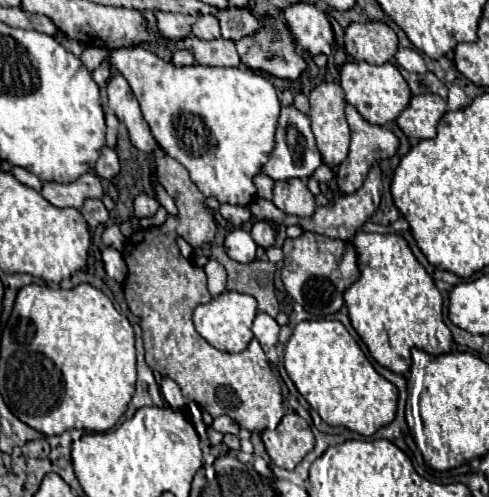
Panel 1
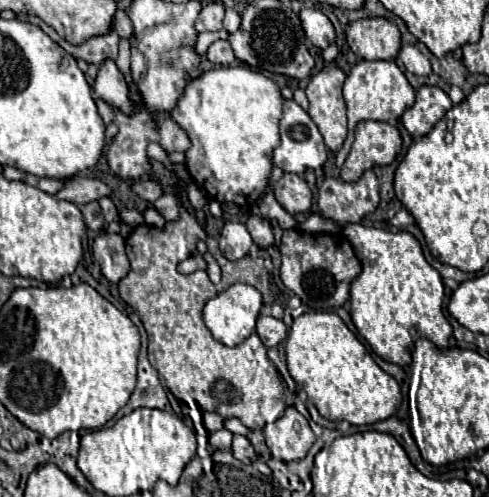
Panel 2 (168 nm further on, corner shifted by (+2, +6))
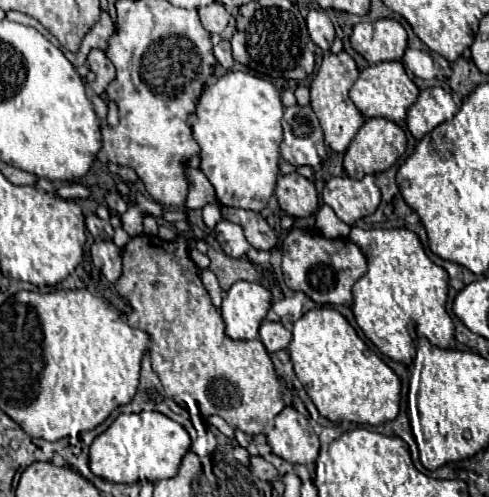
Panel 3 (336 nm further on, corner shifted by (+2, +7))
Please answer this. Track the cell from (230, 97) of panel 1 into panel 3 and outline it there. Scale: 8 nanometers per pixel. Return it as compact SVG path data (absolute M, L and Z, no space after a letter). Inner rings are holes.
M228 71L214 85L206 87L196 105L196 125L192 127L194 139L200 145L200 169L210 179L216 189L216 197L226 207L240 207L250 211L262 211L274 193L278 179L278 159L282 143L282 113L284 105L280 101L278 89L250 73Z

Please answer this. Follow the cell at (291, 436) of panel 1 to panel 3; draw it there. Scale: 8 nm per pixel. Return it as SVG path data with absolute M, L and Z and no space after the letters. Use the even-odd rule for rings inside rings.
M284 407L274 417L274 423L266 431L266 437L272 451L290 463L308 465L318 457L318 435L310 427L308 419L294 407Z

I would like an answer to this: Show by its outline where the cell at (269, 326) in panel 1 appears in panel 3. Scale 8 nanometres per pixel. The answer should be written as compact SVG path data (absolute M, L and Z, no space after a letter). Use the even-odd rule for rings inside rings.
M264 321L262 327L260 327L260 341L264 343L264 347L270 353L286 349L290 339L292 339L292 333L286 331L282 323L268 323L268 321Z

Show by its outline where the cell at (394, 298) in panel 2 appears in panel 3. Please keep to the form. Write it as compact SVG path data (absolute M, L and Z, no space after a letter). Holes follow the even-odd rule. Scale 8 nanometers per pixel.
M352 227L350 239L360 247L362 255L368 261L368 271L362 279L356 281L352 293L354 293L354 317L358 327L364 331L364 335L380 349L382 355L400 361L404 365L412 365L416 357L416 343L420 337L426 337L432 345L440 349L448 349L450 341L454 337L454 323L450 315L446 313L446 297L448 297L448 273L434 265L428 255L424 253L424 247L418 239L418 235L410 229L358 229Z

